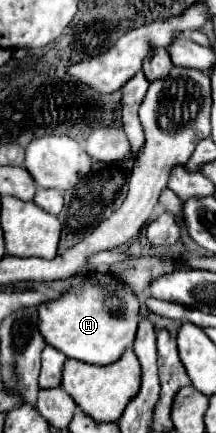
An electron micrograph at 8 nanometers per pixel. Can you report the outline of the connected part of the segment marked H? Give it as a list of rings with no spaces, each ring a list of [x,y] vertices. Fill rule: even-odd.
[[[91,274],[91,282],[79,288],[69,288],[49,302],[41,302],[37,308],[39,330],[47,344],[61,350],[67,358],[81,358],[87,364],[111,364],[127,346],[133,344],[139,324],[139,300],[137,294],[115,276]]]

